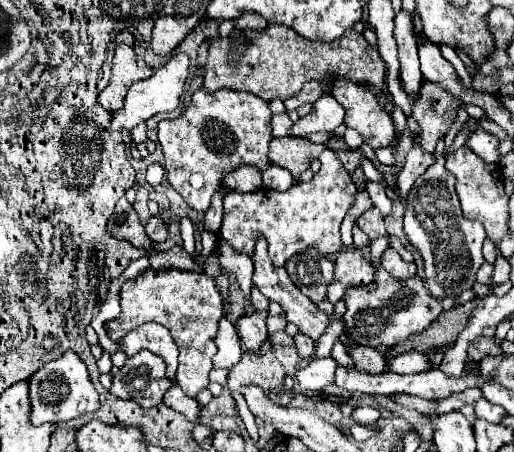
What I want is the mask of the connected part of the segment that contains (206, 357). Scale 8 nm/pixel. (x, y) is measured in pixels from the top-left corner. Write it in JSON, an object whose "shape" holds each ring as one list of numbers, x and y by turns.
{"shape":[[147,269,133,279,127,279,119,291,121,297,121,315,105,323,105,331,113,343,119,343,131,329,137,325,155,321,169,329,173,341,179,347,179,369,177,385,189,395,195,397,201,389,209,385,209,371,213,369,211,357,217,353,215,335,219,321,223,317,221,295,215,289,215,283,205,273,181,271,181,269]]}

